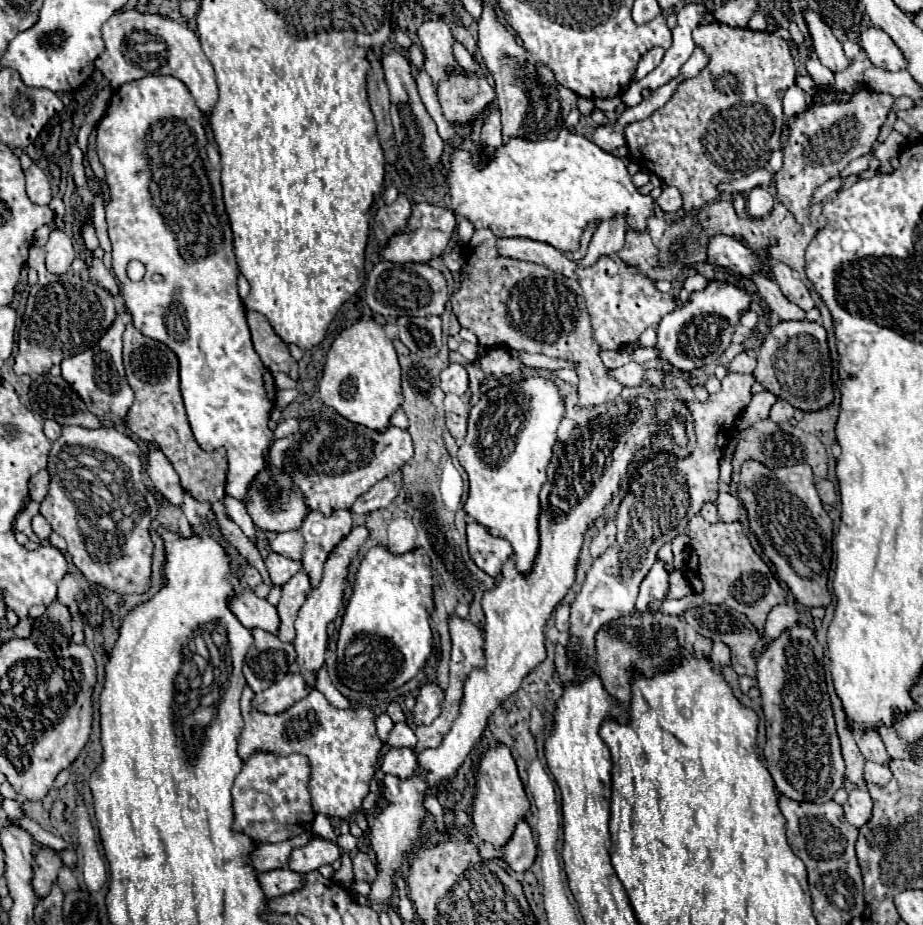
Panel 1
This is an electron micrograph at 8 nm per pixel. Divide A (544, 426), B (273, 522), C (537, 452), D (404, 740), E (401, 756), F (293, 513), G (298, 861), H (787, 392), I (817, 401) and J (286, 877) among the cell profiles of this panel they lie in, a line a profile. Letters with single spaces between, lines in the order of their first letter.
A C
B F
D
E
G
H I
J

